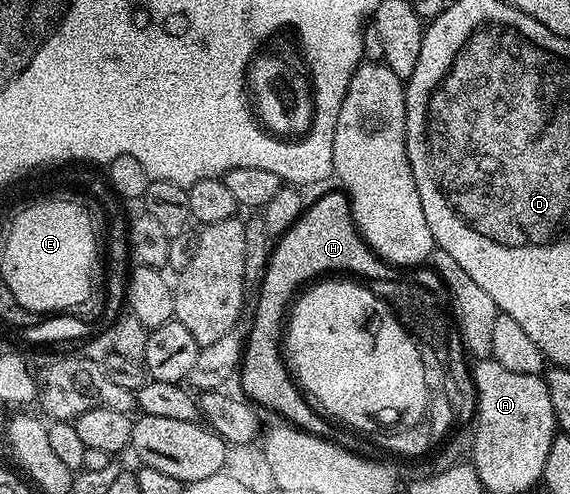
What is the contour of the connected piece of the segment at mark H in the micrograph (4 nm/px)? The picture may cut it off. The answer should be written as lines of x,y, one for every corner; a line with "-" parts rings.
336,192
321,196
314,205
312,202
305,212
302,213
301,218
287,232
280,234
276,238
277,246
271,249
271,252
268,254
266,271
262,277
261,286
255,293
255,296
257,296
257,306
253,309
253,326
247,329
247,336
244,340
244,353
241,356
239,370
239,382
241,381
242,389
240,392
254,406
260,407
262,410
265,408
270,409
273,413
278,413
281,416
278,418
282,422
292,425
295,429
300,429
302,433
309,433
312,437
324,437
326,439
336,438
338,426
330,423
314,408
310,398
299,388
286,358
283,356
283,330
287,325
287,314
290,312
291,302
302,286
312,282
314,279
320,278
322,275
352,275
354,278
364,279
369,283
376,283
392,278
395,273
394,266
384,261
365,242
365,238
362,237
357,229
357,224
353,218
353,209
349,206
348,196
344,192

